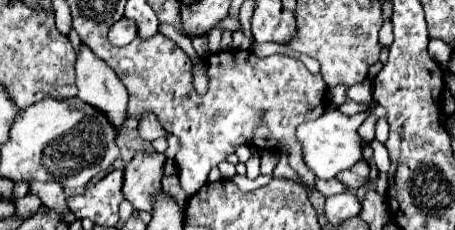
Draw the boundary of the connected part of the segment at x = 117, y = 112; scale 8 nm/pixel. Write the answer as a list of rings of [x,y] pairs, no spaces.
[[[82,45],[82,51],[76,61],[76,85],[78,99],[98,111],[102,111],[102,107],[106,105],[110,109],[110,113],[104,113],[106,119],[114,125],[114,129],[120,131],[128,113],[126,87],[104,61],[98,61],[98,57],[94,57],[94,53],[86,49],[86,45]]]

